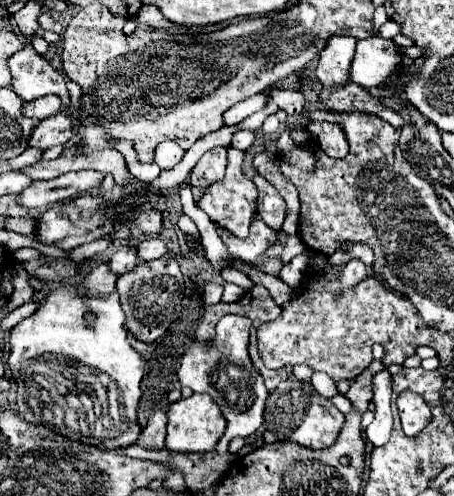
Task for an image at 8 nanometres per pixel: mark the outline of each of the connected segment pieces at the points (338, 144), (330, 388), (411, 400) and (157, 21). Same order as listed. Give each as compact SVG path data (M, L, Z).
M310 122L308 132L316 140L316 144L322 148L322 152L332 158L344 158L350 152L350 144L346 142L344 130L338 124Z
M316 372L312 376L312 386L325 398L332 398L339 394L335 382L322 372Z
M411 391L400 392L397 407L402 430L406 436L416 436L431 419L431 410L422 396Z
M142 6L140 12L134 16L134 20L144 26L144 28L152 28L152 30L168 30L174 28L172 22L166 22L166 18L162 18L160 10L156 6Z

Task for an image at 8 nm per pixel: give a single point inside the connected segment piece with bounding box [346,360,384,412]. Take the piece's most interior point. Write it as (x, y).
(360, 392)

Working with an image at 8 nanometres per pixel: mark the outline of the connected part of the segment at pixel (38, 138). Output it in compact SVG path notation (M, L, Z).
M56 114L46 120L40 120L38 126L34 126L28 144L38 150L62 146L72 138L72 130L74 130L74 122L64 114Z

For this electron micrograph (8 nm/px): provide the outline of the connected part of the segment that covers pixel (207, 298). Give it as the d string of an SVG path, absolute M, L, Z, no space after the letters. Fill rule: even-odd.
M208 282L204 286L204 302L216 304L216 302L220 302L220 298L222 298L222 286L216 284L216 282Z

